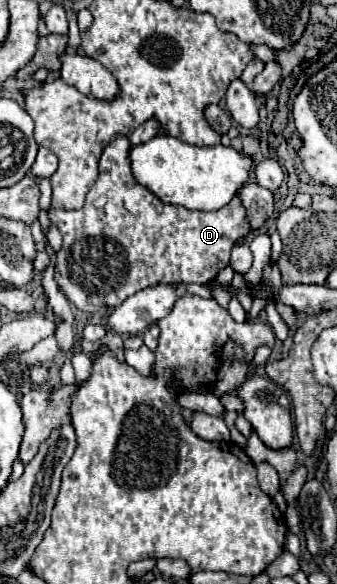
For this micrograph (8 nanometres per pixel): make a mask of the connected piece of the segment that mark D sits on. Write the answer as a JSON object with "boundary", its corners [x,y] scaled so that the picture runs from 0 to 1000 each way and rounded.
{"boundary":[[[344,235],[315,248],[297,269],[297,300],[279,320],[255,334],[255,348],[226,361],[148,358],[148,378],[172,385],[184,399],[184,430],[166,437],[166,464],[160,478],[190,505],[255,536],[279,536],[303,526],[338,529],[350,519],[368,519],[386,505],[421,498],[421,491],[445,491],[457,485],[499,481],[546,481],[546,485],[623,485],[653,461],[665,461],[682,447],[682,426],[694,416],[712,416],[736,406],[742,389],[730,375],[730,361],[700,334],[671,354],[623,365],[558,361],[534,351],[481,348],[445,324],[415,317],[386,289],[386,241],[380,235]]]}

